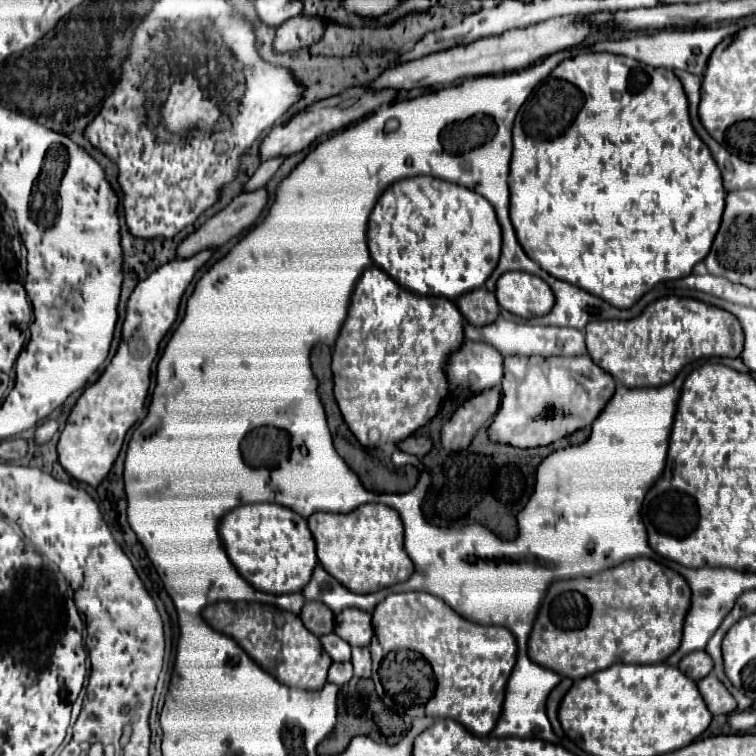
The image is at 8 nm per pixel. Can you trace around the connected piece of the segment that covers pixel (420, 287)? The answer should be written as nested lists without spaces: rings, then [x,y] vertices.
[[[414,176],[394,182],[376,202],[368,224],[368,250],[374,264],[400,286],[414,294],[442,296],[456,300],[470,290],[482,288],[500,260],[502,228],[492,204],[474,190],[468,190],[434,176]]]

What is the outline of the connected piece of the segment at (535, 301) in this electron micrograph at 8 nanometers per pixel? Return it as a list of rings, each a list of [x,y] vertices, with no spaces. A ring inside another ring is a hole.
[[[506,272],[496,284],[498,304],[522,318],[546,316],[554,308],[550,286],[528,272]]]

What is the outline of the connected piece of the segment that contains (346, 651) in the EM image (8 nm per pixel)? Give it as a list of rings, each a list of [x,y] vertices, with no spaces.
[[[326,634],[320,638],[326,654],[334,660],[334,662],[348,662],[350,660],[350,646],[336,634]]]

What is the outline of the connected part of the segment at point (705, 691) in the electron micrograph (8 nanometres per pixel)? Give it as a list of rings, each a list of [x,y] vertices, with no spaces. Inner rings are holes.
[[[708,674],[704,680],[698,680],[700,694],[706,698],[712,714],[732,714],[736,710],[734,696],[726,690],[726,686],[714,676]]]

